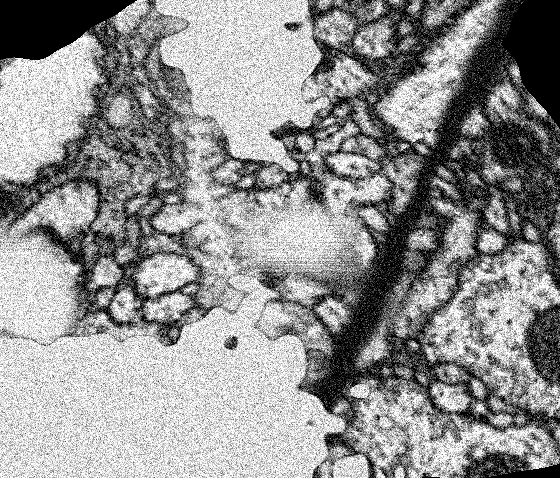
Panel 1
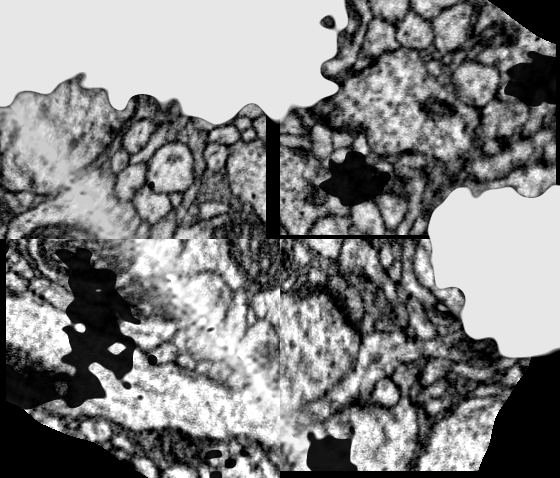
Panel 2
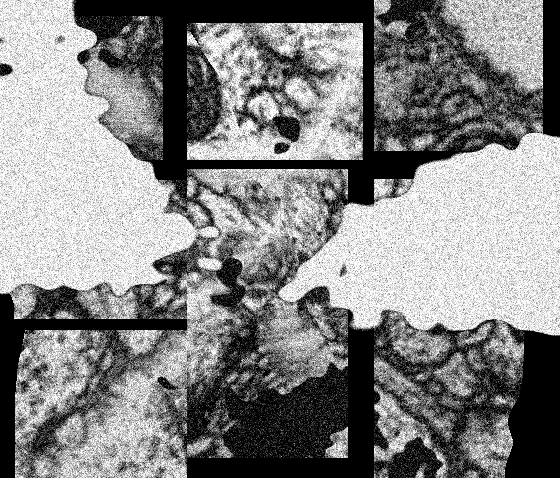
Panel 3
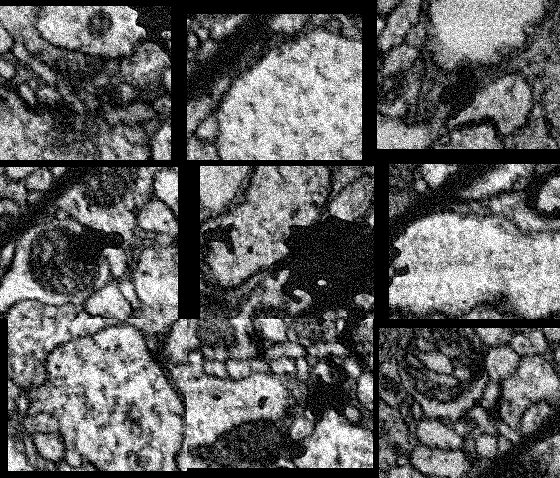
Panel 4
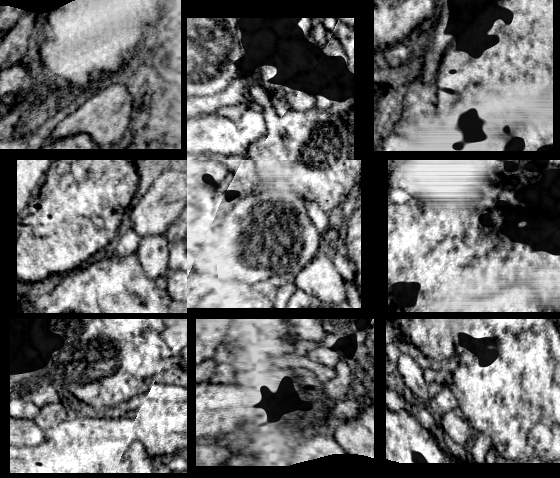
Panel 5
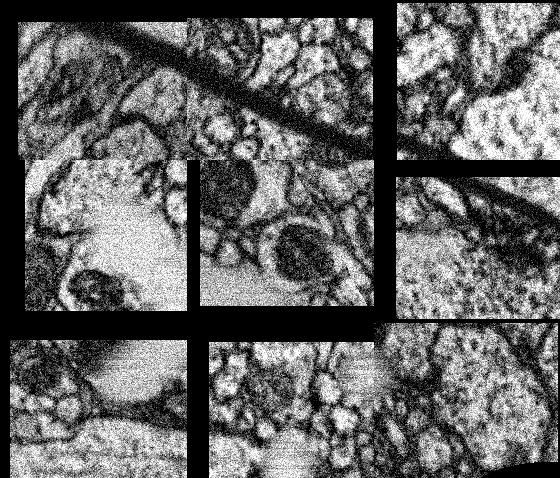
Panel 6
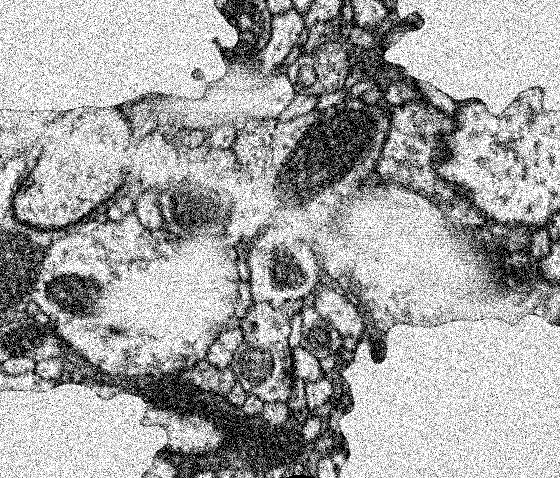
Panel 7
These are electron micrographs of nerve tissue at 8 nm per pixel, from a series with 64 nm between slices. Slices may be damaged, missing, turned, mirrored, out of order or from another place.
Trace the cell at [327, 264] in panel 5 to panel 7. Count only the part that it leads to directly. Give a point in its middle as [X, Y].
[342, 315]

